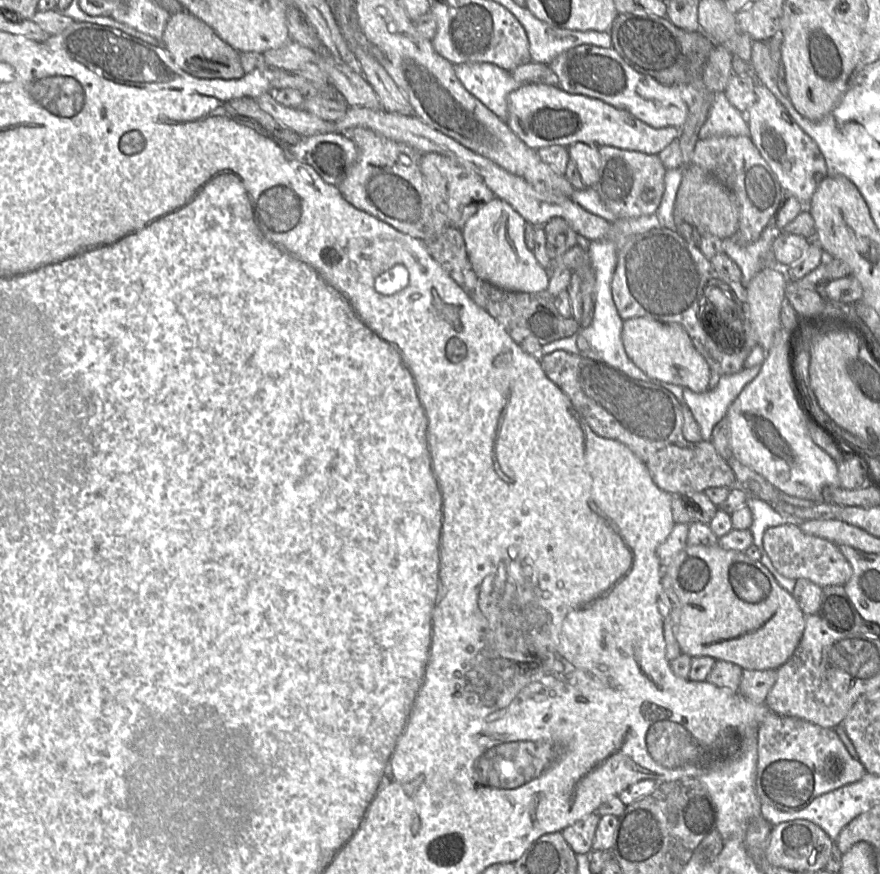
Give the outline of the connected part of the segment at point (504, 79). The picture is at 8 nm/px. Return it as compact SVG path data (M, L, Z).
M463 63L453 65L455 74L463 86L490 111L506 122L508 116L508 96L524 84L517 82L511 72L491 63Z

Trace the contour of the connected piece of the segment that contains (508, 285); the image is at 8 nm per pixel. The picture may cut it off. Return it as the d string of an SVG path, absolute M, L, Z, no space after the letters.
M494 197L481 205L461 228L472 269L483 281L514 292L548 289L550 273L537 261L525 243L524 218L506 201Z

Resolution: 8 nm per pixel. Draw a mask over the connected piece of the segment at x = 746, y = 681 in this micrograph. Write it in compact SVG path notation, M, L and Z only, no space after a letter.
M774 669L742 671L739 693L755 704L764 704L777 679Z

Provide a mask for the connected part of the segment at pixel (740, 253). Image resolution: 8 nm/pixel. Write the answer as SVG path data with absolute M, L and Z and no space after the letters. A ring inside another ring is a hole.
M770 222L760 238L748 246L740 246L732 240L722 240L723 251L739 266L742 272L741 282L748 283L765 267L765 260L771 262L771 249L775 238L781 233L777 224Z

